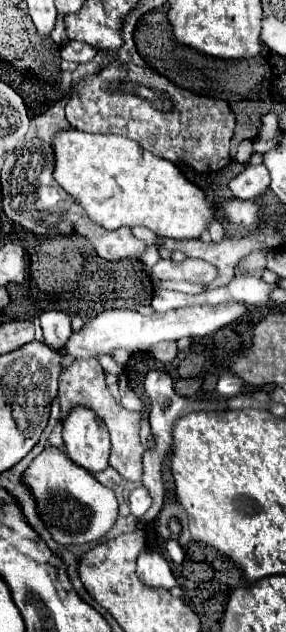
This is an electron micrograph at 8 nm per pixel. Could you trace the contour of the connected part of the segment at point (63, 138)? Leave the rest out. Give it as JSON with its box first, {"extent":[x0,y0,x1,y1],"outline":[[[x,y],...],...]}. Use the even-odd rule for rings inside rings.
{"extent":[53,129,259,239],"outline":[[[67,129],[57,133],[53,141],[55,149],[55,181],[75,197],[89,213],[89,217],[103,225],[105,229],[117,229],[121,225],[133,227],[141,225],[151,229],[159,237],[171,239],[199,239],[203,233],[209,231],[213,221],[225,221],[233,229],[255,229],[259,227],[259,205],[255,201],[241,201],[241,199],[227,199],[223,203],[213,203],[205,197],[203,189],[189,181],[175,163],[151,155],[149,151],[141,149],[137,141],[117,135],[91,135],[75,129]]]}

